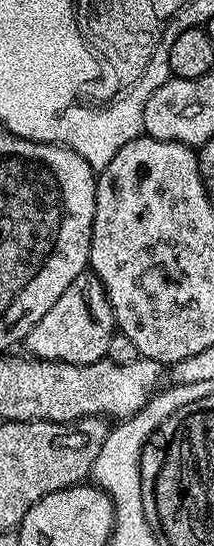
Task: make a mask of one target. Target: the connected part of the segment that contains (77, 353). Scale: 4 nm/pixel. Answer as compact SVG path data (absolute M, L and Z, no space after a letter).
M85 272L61 292L61 300L33 324L25 339L26 353L36 358L88 366L107 358L107 345L116 333L115 317L105 288L97 275Z

